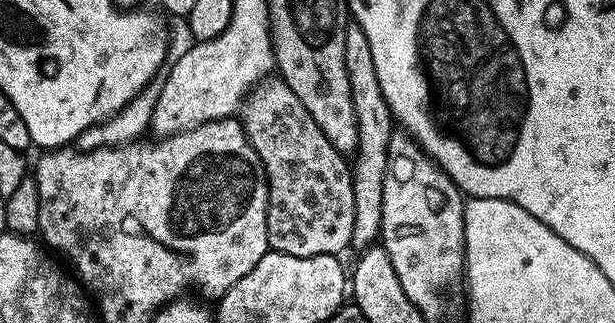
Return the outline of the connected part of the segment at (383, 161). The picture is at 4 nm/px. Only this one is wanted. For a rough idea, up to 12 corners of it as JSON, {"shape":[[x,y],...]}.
{"shape":[[349,25],[343,60],[359,144],[352,249],[381,237],[395,119],[367,32]]}

